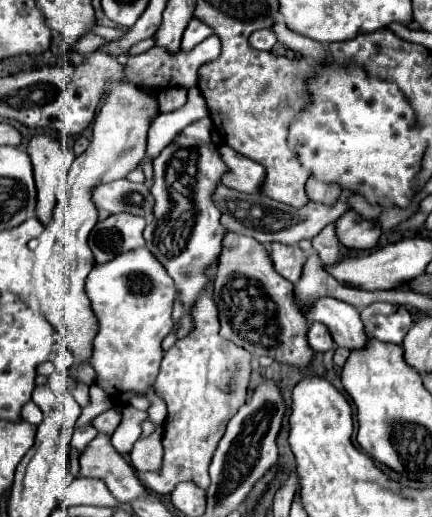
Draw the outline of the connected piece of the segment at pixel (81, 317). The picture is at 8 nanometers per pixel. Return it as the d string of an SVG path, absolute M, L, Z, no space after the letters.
M111 85L107 101L97 113L93 121L93 139L91 145L83 155L73 161L73 169L67 179L67 213L65 213L65 227L57 237L53 247L51 263L45 269L45 293L41 295L41 311L43 315L61 331L59 321L63 321L63 341L75 355L75 363L85 363L91 355L91 341L97 333L97 319L89 307L89 299L85 295L85 279L93 269L93 253L89 249L89 233L97 223L97 213L93 201L89 197L95 185L105 181L115 181L127 177L145 157L147 145L147 129L151 121L159 113L159 105L155 99L141 93L135 85Z

